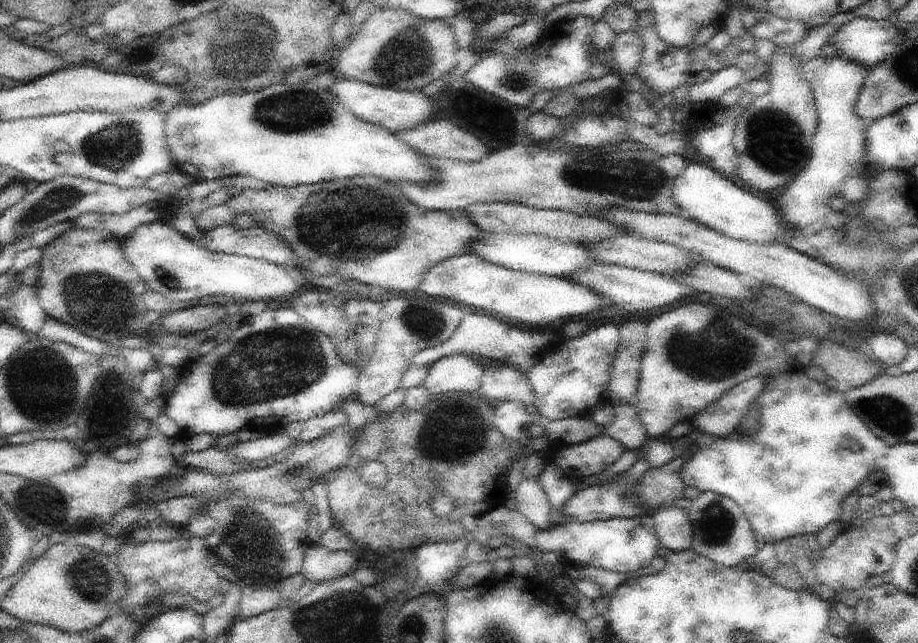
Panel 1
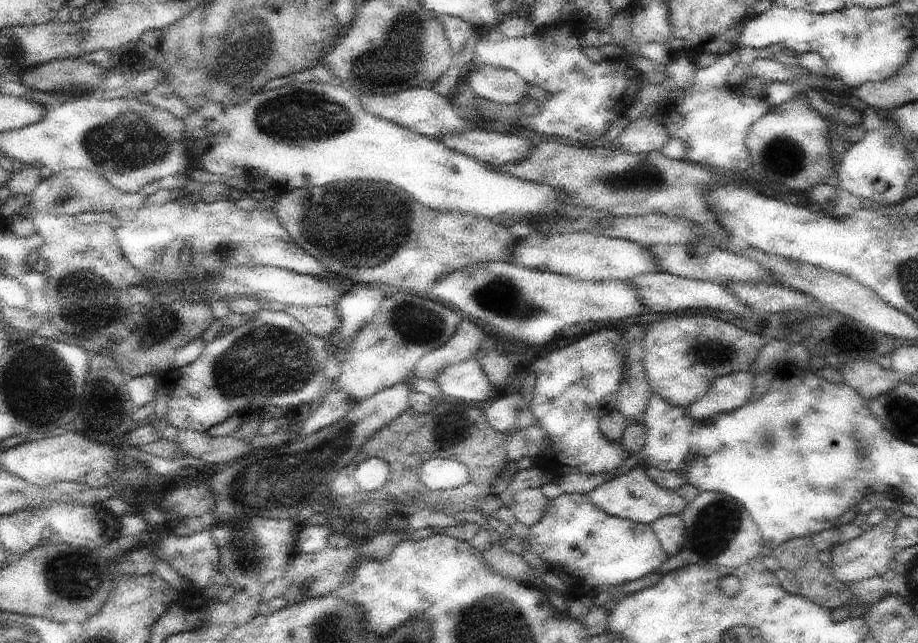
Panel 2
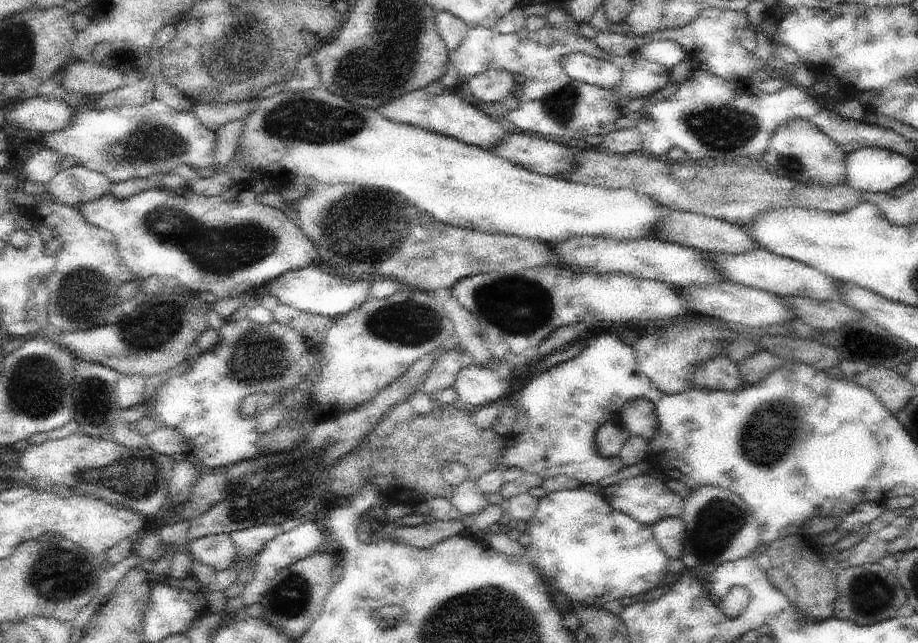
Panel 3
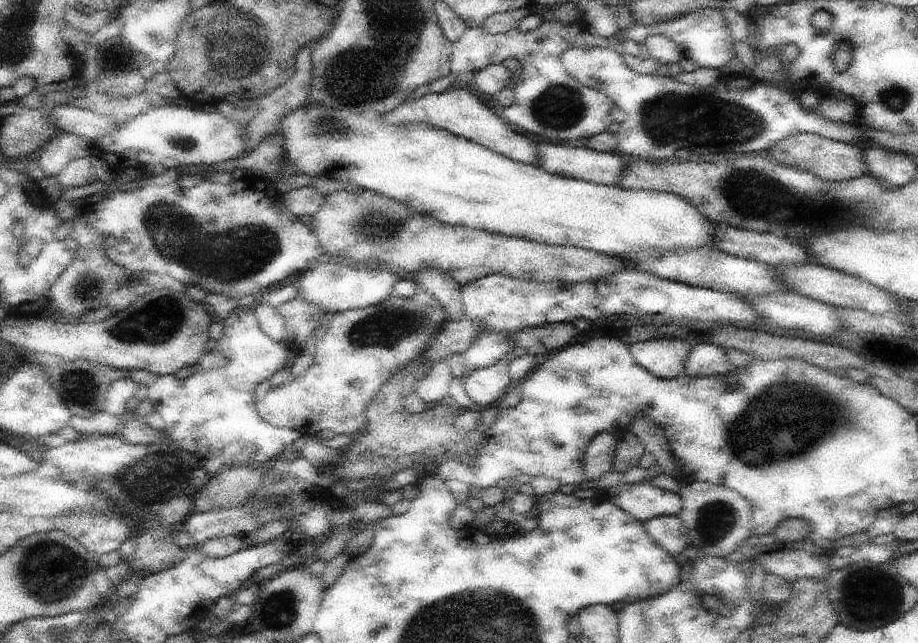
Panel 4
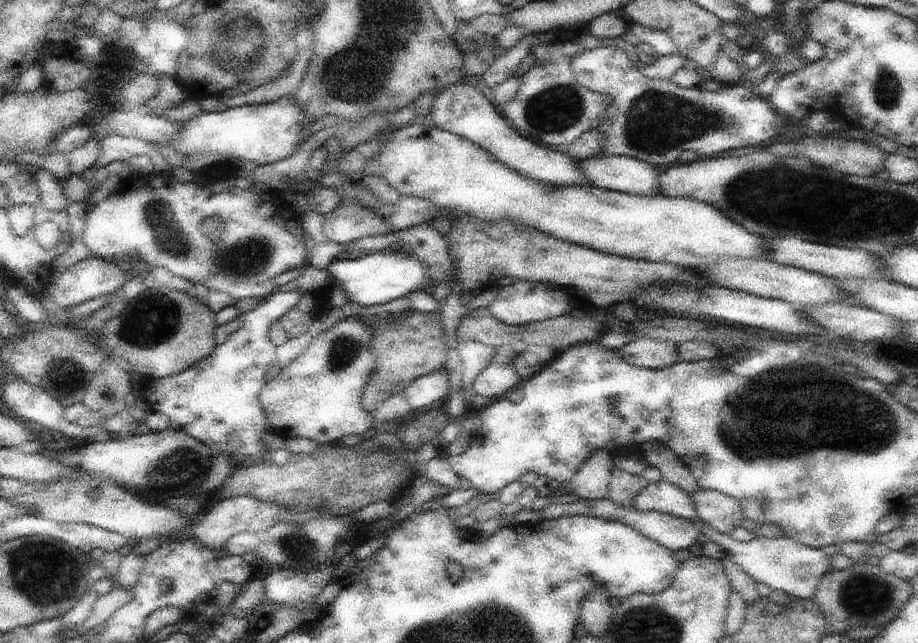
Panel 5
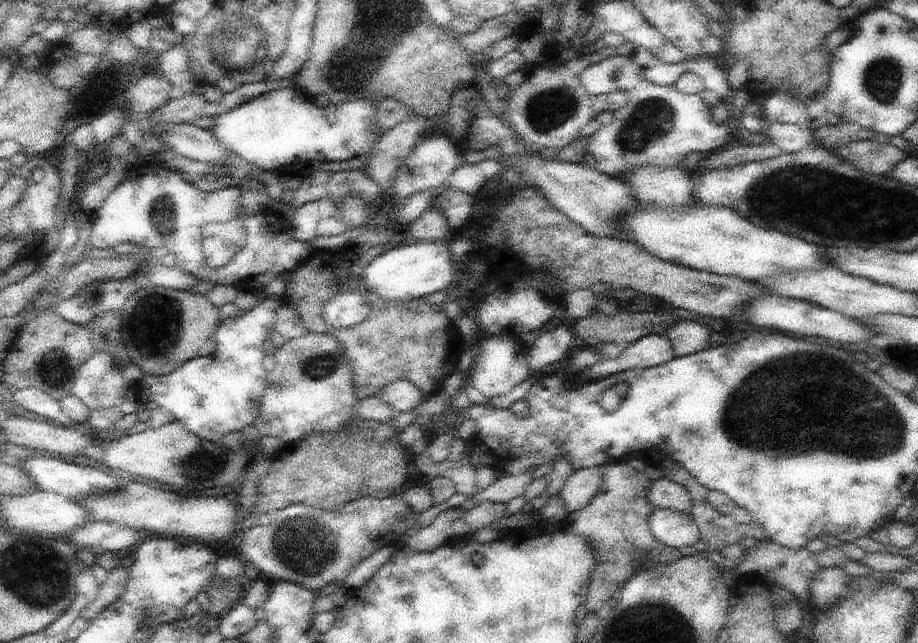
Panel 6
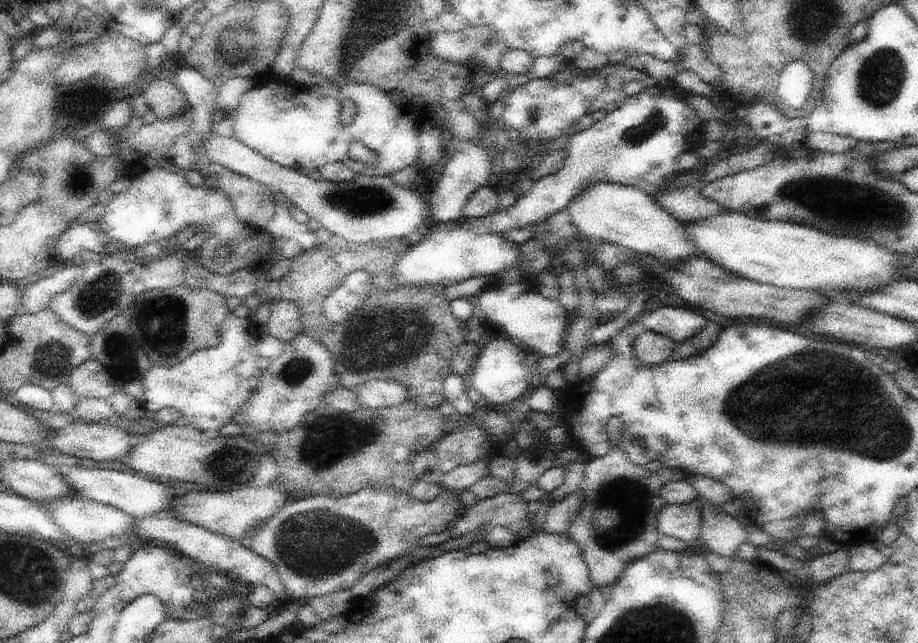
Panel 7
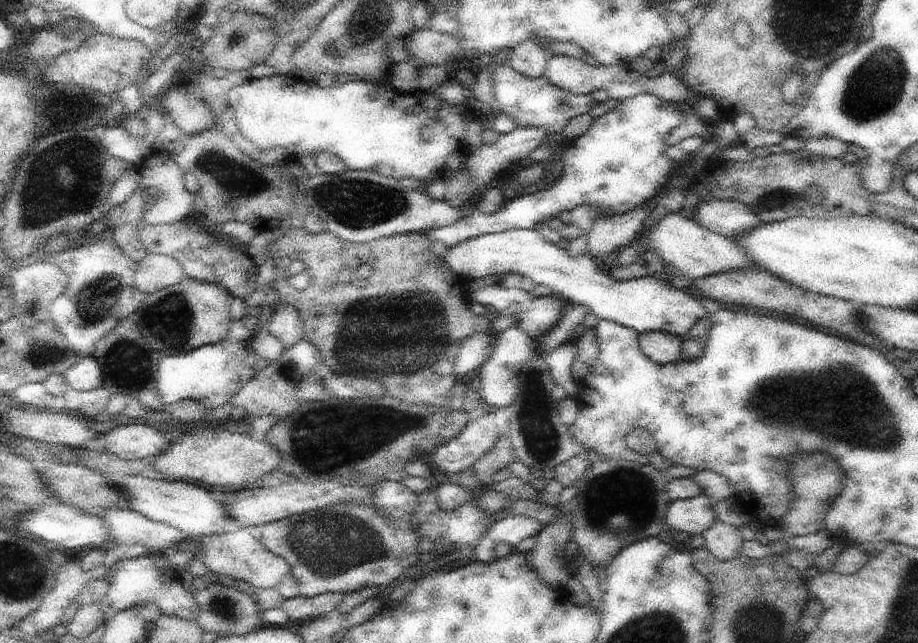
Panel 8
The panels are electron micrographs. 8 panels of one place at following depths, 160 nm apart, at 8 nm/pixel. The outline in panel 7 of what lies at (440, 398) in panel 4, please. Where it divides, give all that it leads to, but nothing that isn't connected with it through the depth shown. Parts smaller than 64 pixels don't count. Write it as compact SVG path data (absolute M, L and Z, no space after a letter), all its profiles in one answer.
M368 380L350 390L362 402L362 406L368 409L402 406L411 400L408 388L394 381Z

